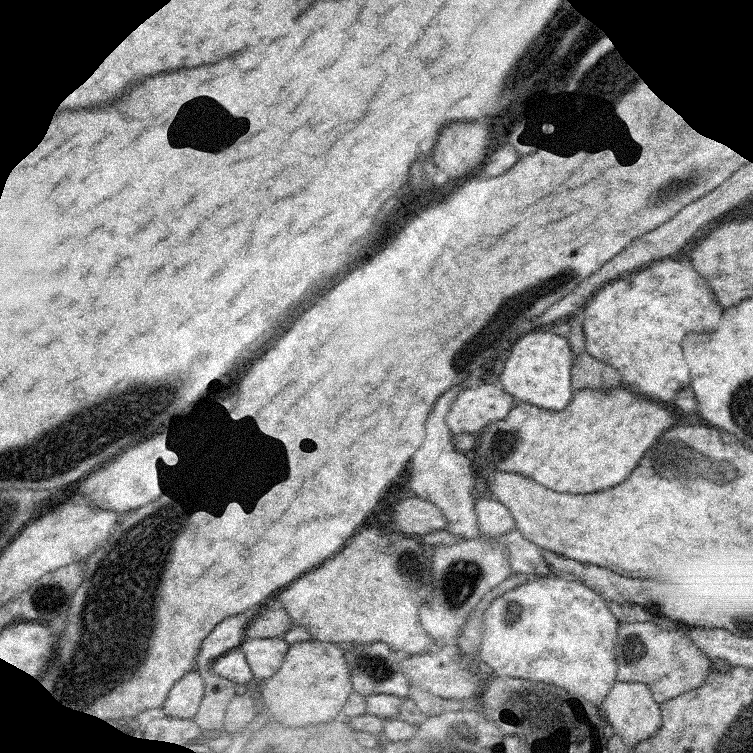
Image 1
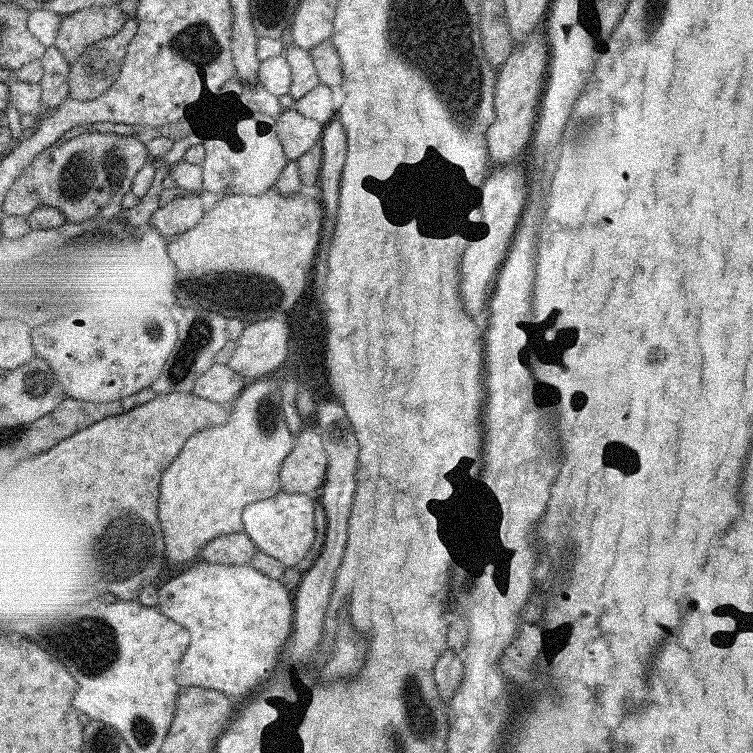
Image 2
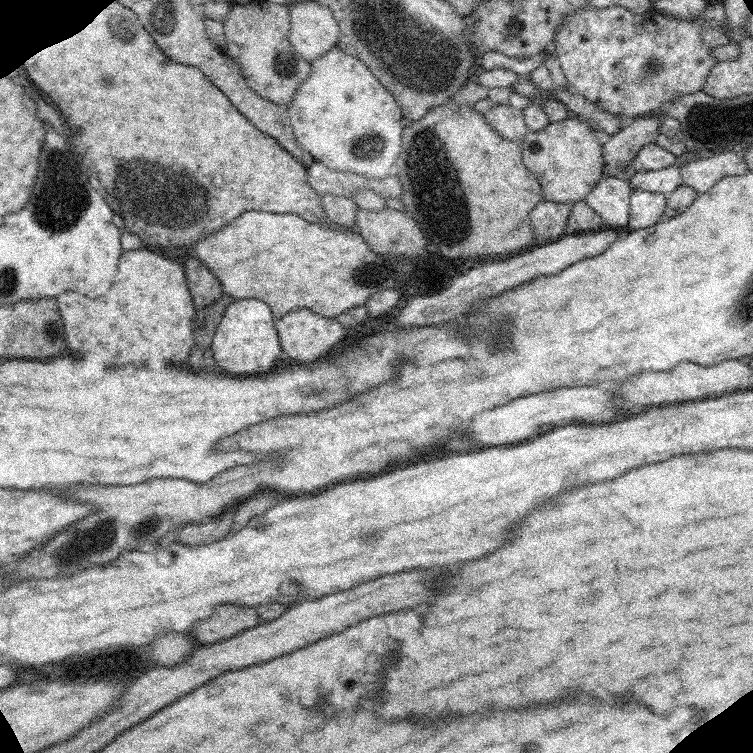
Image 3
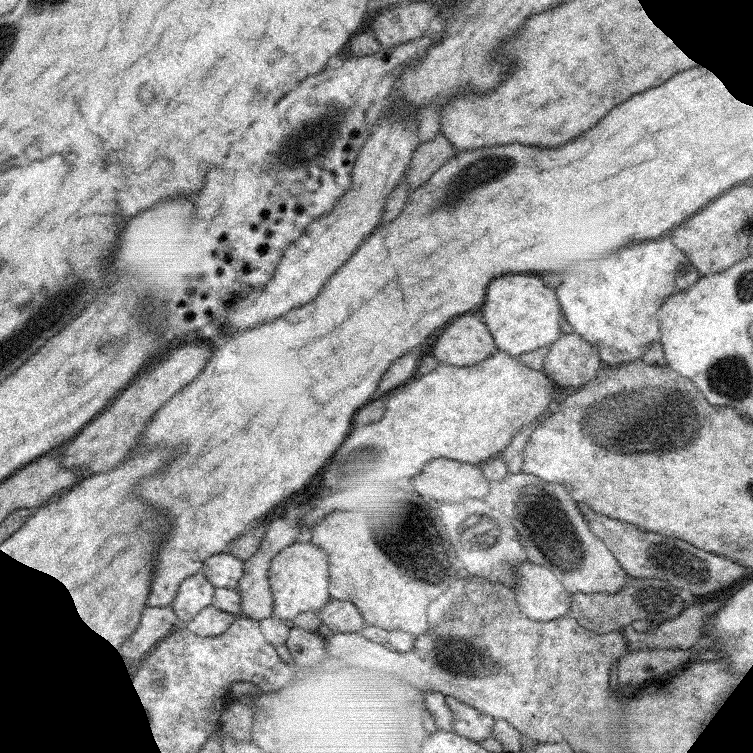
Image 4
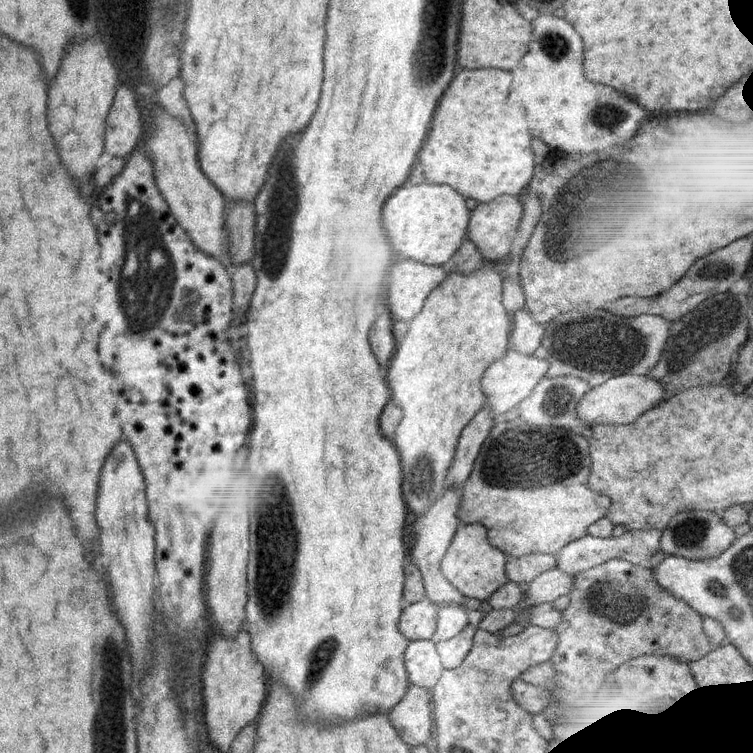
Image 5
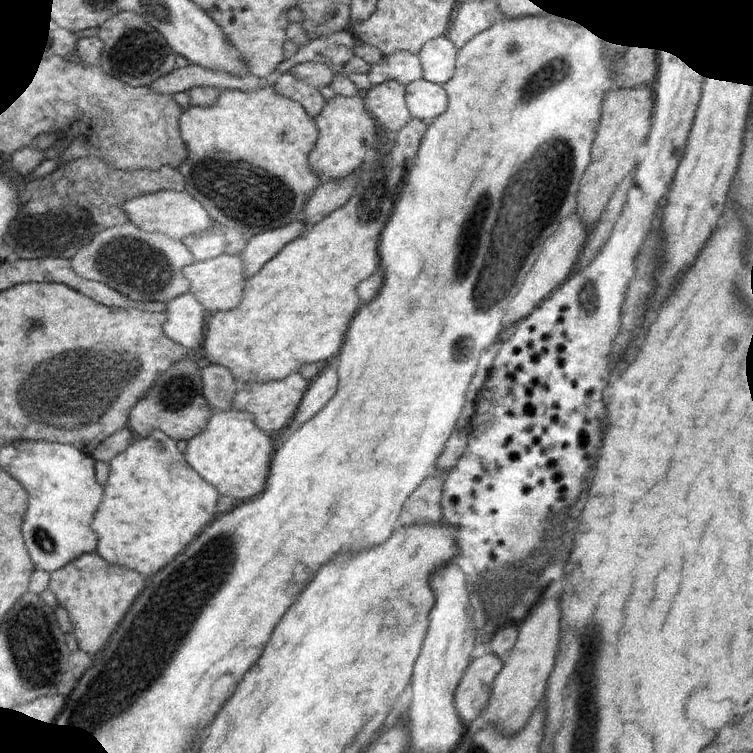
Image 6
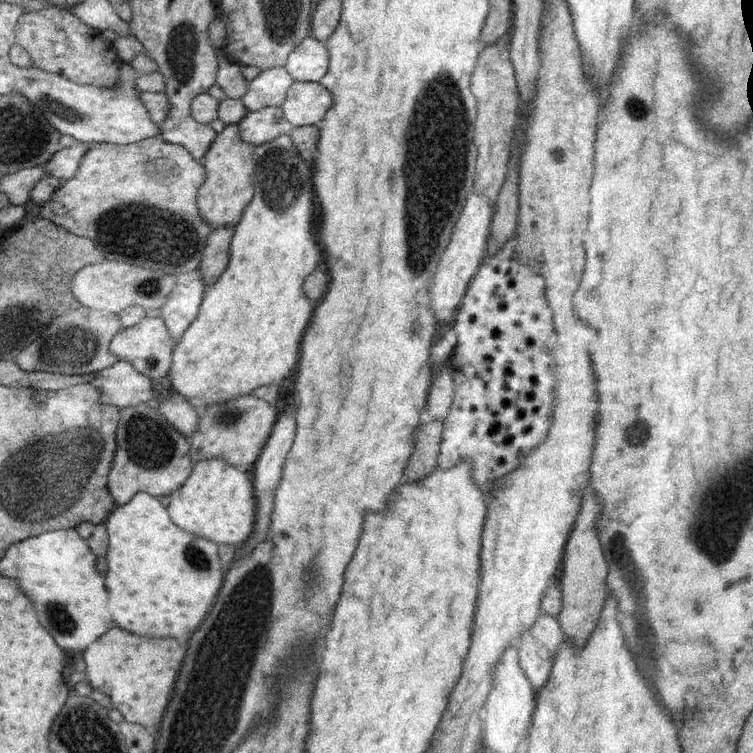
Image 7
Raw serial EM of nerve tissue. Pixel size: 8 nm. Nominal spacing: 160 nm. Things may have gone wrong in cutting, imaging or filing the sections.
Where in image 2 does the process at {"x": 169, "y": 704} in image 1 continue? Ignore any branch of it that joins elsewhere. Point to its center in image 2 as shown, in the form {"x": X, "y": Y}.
{"x": 326, "y": 57}

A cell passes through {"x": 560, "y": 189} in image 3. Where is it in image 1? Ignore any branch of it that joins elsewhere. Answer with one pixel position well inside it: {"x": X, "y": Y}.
{"x": 313, "y": 681}

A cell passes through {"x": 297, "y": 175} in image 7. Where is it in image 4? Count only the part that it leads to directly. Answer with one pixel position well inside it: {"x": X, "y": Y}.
{"x": 469, "y": 412}

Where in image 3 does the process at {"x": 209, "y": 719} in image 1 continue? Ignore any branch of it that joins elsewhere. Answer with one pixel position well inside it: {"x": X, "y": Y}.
{"x": 664, "y": 181}

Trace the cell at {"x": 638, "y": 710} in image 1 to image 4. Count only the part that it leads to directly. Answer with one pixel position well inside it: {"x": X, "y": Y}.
{"x": 540, "y": 594}

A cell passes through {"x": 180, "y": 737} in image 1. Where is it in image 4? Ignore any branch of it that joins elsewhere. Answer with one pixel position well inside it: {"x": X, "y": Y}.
{"x": 155, "y": 622}

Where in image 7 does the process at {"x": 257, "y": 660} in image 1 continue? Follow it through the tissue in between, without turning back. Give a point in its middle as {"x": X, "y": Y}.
{"x": 306, "y": 103}

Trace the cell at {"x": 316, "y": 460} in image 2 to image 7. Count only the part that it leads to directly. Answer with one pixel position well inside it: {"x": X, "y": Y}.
{"x": 237, "y": 430}

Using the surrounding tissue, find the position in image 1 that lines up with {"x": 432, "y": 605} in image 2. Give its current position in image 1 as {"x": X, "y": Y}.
{"x": 485, "y": 214}

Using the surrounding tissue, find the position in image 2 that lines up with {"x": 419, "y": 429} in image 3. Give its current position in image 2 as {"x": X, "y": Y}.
{"x": 436, "y": 403}

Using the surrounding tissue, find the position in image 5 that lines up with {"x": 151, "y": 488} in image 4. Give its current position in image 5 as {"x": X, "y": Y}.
{"x": 313, "y": 622}

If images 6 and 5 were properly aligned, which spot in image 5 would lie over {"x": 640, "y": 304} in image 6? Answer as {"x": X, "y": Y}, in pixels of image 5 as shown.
{"x": 133, "y": 532}

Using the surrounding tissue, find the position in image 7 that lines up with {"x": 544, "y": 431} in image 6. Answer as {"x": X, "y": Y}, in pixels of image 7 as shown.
{"x": 517, "y": 382}

